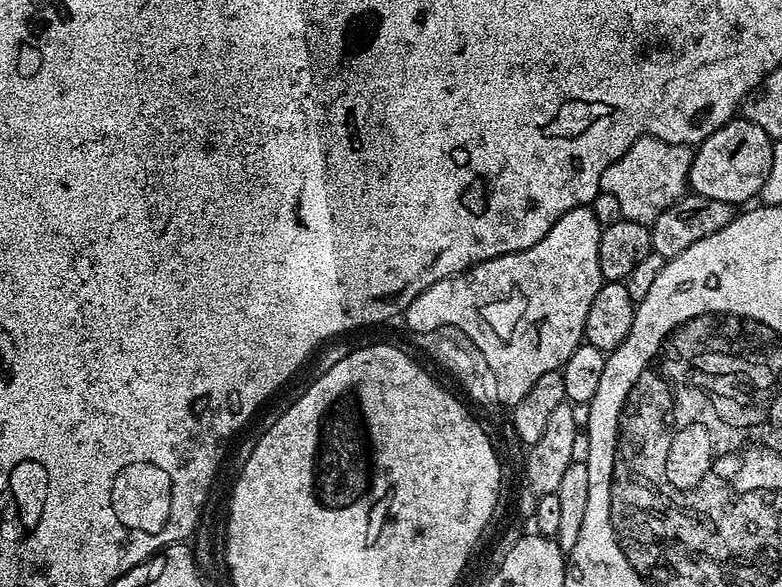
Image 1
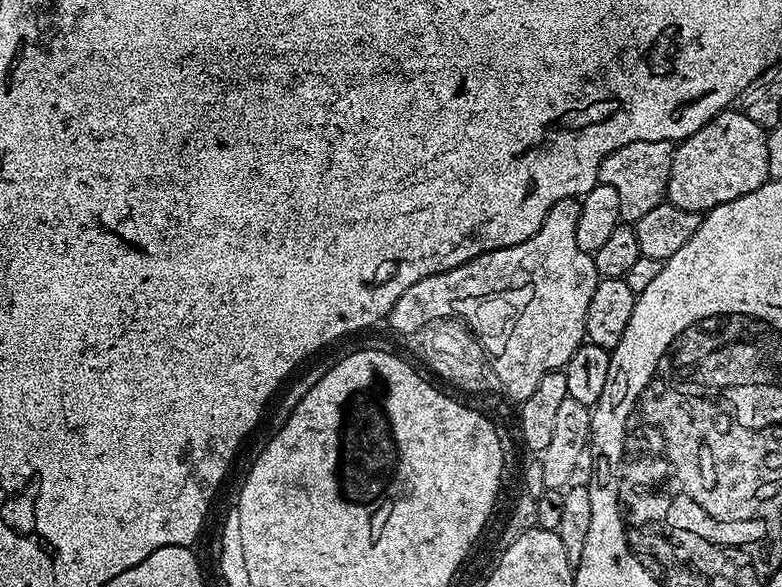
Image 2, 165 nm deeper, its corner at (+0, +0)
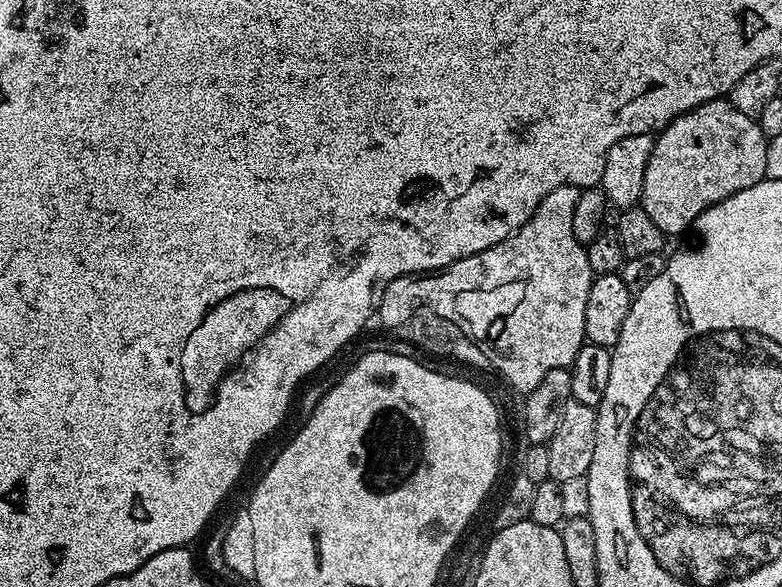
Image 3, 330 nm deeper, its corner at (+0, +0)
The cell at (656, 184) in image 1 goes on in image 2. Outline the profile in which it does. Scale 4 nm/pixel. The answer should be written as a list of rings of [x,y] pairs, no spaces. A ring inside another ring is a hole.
[[[671,140],[662,142],[630,142],[618,150],[614,150],[600,164],[599,183],[606,186],[614,186],[615,192],[619,195],[619,205],[621,206],[620,219],[624,222],[634,222],[642,218],[642,214],[647,214],[649,210],[654,210],[654,206],[665,203],[668,194],[668,178],[670,176],[670,162],[674,144]]]

